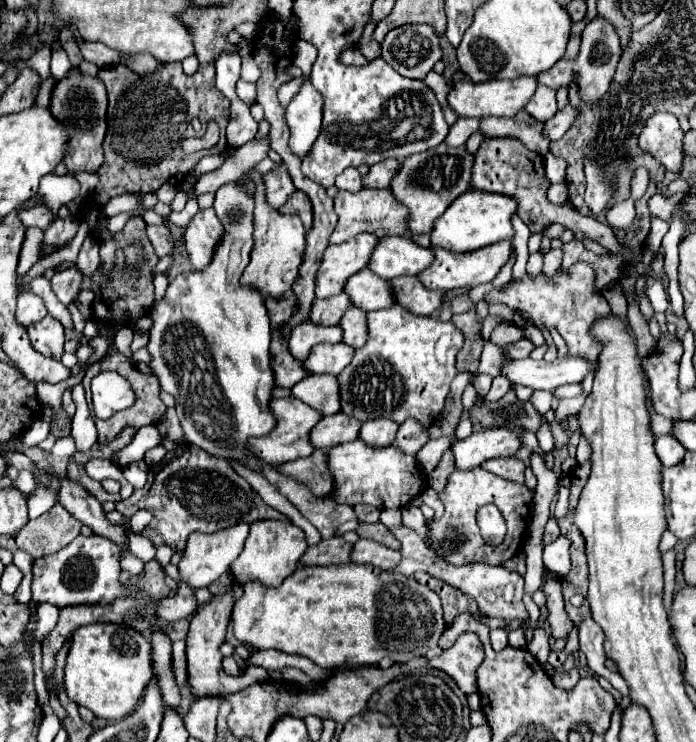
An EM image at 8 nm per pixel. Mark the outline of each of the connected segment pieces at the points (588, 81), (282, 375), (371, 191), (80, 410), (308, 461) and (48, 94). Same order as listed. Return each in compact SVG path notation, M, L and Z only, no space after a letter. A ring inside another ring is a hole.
M596 16L594 20L590 20L582 32L582 44L580 44L580 54L570 60L570 62L556 62L548 72L542 72L538 76L538 84L550 86L550 88L558 88L558 86L568 86L572 74L578 76L578 86L580 86L580 96L584 102L594 104L600 100L600 96L606 94L610 80L614 76L616 64L620 60L622 54L622 46L620 46L620 36L614 32L614 26L610 24L610 20Z
M272 340L270 356L272 356L272 370L278 386L292 388L292 384L298 384L300 380L310 376L310 372L304 368L304 360L298 360L288 352L286 340Z
M362 188L360 192L356 194L350 194L350 192L338 192L336 198L334 198L334 208L336 208L336 214L338 214L338 224L332 232L332 244L340 244L340 242L346 242L350 238L354 238L358 232L370 232L370 234L376 234L378 238L384 238L384 236L406 236L410 234L408 230L408 208L404 204L400 204L390 188Z
M82 384L72 388L72 400L76 404L76 414L72 418L72 436L76 440L78 452L86 452L92 448L92 444L96 444L96 426L94 420L90 418Z
M318 450L308 458L286 462L280 466L280 472L294 476L296 480L308 484L316 496L328 496L334 488L332 474L328 472L328 450Z
M50 76L50 78L46 78L46 80L40 84L40 92L38 92L36 104L40 104L40 106L48 106L48 104L50 104L50 98L52 98L52 90L54 90L56 82L58 82L58 80L56 80L54 76Z

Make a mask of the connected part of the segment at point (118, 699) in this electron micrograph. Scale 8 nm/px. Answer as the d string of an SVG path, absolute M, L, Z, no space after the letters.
M90 624L74 632L74 644L66 658L64 688L68 698L92 710L98 718L120 720L134 710L146 684L154 678L150 666L150 642L126 624Z

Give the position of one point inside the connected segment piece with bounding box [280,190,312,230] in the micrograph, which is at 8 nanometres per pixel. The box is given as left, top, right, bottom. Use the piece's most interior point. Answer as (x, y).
(299, 204)

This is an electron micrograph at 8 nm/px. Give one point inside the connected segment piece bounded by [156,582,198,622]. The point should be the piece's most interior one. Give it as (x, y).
(180, 606)

